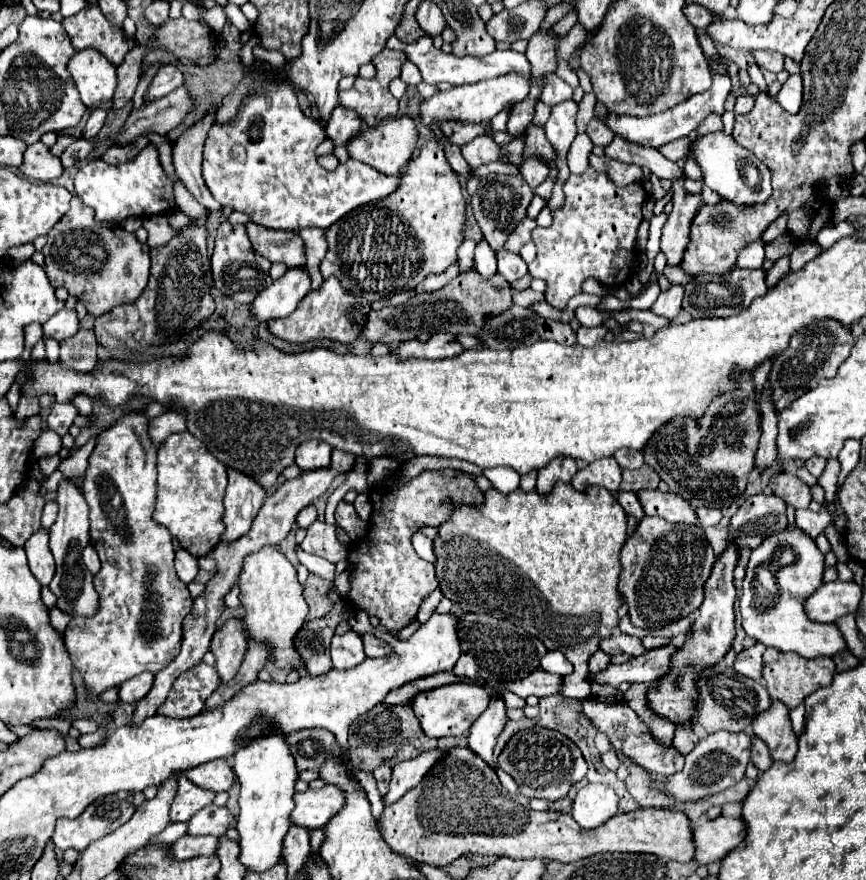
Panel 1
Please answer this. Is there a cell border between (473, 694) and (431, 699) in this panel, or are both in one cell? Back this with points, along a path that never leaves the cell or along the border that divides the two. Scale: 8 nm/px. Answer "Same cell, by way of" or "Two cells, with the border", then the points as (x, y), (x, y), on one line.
Same cell, by way of (449, 696)

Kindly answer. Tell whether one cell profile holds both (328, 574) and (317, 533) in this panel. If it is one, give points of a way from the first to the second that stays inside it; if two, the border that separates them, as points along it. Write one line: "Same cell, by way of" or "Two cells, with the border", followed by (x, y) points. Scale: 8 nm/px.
Two cells, with the border (299, 546), (300, 550), (303, 550), (304, 552), (315, 554), (316, 556), (321, 556), (322, 558), (329, 560), (330, 562), (336, 563)

